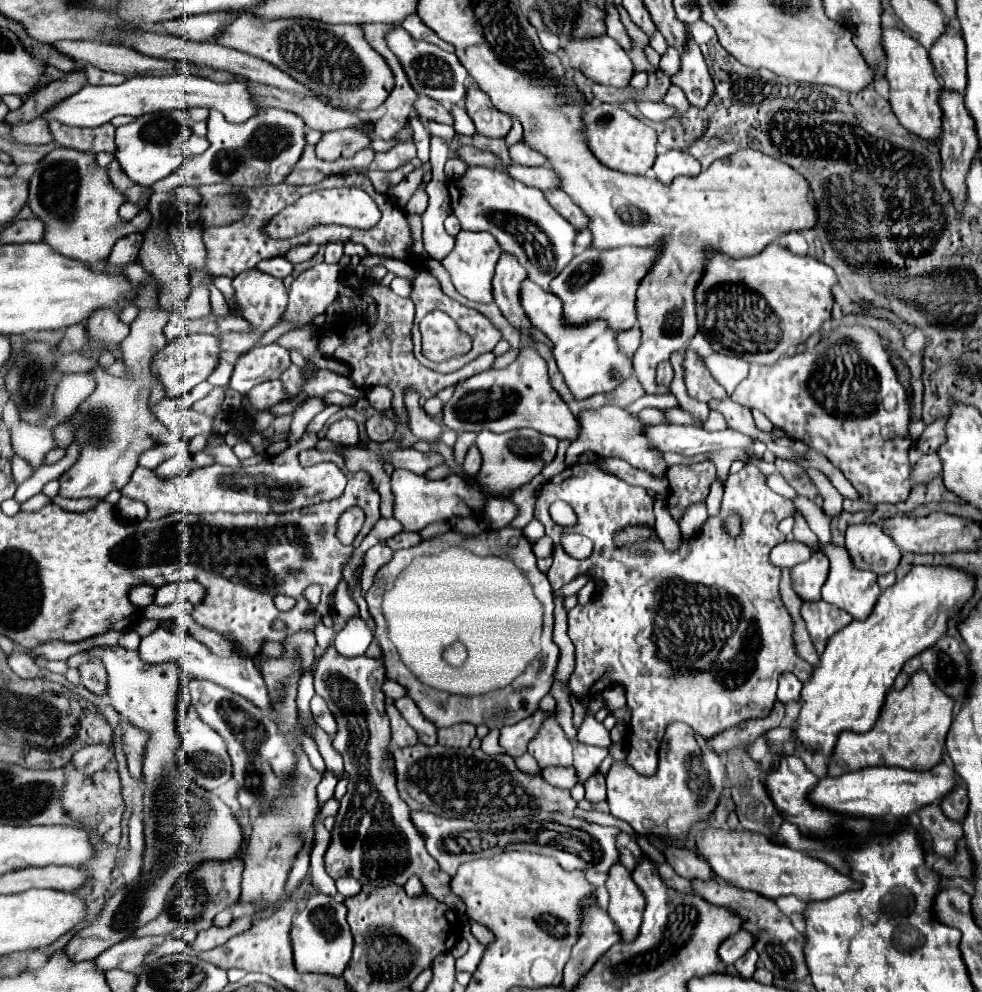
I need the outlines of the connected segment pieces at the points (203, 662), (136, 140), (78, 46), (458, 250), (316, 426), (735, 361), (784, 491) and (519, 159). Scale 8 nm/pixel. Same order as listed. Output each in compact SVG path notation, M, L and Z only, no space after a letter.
M164 628L154 630L152 634L144 636L138 648L138 656L140 660L148 662L148 664L158 664L158 662L166 662L166 660L176 660L180 662L180 666L190 672L194 678L206 678L212 680L224 688L230 688L232 692L240 694L240 664L252 664L250 658L244 658L240 654L232 654L228 658L220 658L208 652L208 648L204 644L200 644L198 640L194 640L194 636L190 636L186 630L180 632L168 632Z
M154 112L136 118L134 122L116 128L116 160L130 180L142 186L152 186L154 182L176 172L186 162L184 144L192 130L188 126L186 112Z
M60 40L58 44L52 44L60 54L72 58L78 68L84 66L96 66L100 70L118 72L124 76L140 74L140 72L152 72L152 70L170 70L176 68L170 60L150 58L144 56L132 48L124 48L120 44L104 44L98 40Z
M460 232L456 236L454 250L450 252L450 256L446 256L442 260L442 266L448 270L448 274L452 278L452 284L456 286L456 290L462 296L466 296L472 302L490 304L494 300L492 278L494 278L494 268L496 268L496 262L498 262L500 254L502 254L500 244L488 232Z
M329 405L328 407L326 407L324 411L316 415L307 425L306 432L314 434L320 432L330 416L339 411L341 408L341 405Z
M722 352L706 356L704 364L712 372L712 376L726 388L728 396L744 380L744 376L748 374L748 368L750 368L750 364L746 360L742 360L738 356L728 356Z
M776 472L776 474L772 474L772 476L768 476L768 486L774 490L774 492L778 492L780 496L786 496L786 498L790 498L790 500L794 500L794 498L798 498L798 494L796 494L796 490Z
M522 142L516 144L512 150L510 150L510 158L512 158L512 164L526 164L526 166L544 166L546 164L546 158L530 148L526 148Z

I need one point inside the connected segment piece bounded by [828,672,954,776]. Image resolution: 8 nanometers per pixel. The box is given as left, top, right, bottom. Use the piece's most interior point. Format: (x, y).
(910, 733)

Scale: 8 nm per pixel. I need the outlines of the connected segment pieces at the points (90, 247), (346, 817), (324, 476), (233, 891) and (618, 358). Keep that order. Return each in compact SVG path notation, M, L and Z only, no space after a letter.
M72 148L52 150L40 160L38 170L30 178L28 206L46 226L44 242L58 254L72 260L82 260L94 270L106 262L112 246L122 236L146 232L150 226L148 216L138 216L130 222L124 222L118 216L122 202L126 202L126 198L112 186L106 170L96 164L96 156Z
M334 646L324 652L314 670L314 690L326 700L338 722L334 748L342 754L344 768L350 774L348 792L342 798L332 828L332 840L324 856L324 868L334 880L354 876L362 884L374 886L404 884L412 874L416 874L430 896L442 900L458 914L464 914L466 906L450 892L450 876L446 876L438 862L430 858L422 836L418 836L418 830L410 824L410 808L396 790L394 772L382 764L390 742L390 724L384 710L386 696L382 692L384 682L386 668L382 668L382 660L368 656L346 658L340 656Z
M300 444L290 446L278 456L266 458L254 466L244 468L228 468L222 464L204 466L174 480L160 480L148 468L138 466L130 478L130 482L120 490L124 496L140 500L148 506L148 520L160 520L174 512L230 512L230 514L282 514L292 512L312 502L334 500L346 488L346 476L340 472L336 464L316 464L316 466L300 466L298 462Z
M228 860L226 864L202 864L202 868L190 872L190 876L184 876L178 882L178 888L170 890L164 912L154 922L148 922L146 926L138 928L134 936L170 934L172 930L182 926L182 922L194 928L196 932L210 928L214 924L214 916L238 900L242 870L244 870L242 860Z
M524 280L522 282L522 306L530 318L530 322L540 330L546 332L546 338L554 344L552 354L564 380L572 394L578 400L584 400L594 394L612 392L634 374L632 358L628 358L616 340L616 332L606 324L606 320L592 320L590 324L582 324L582 328L570 328L566 320L562 320L562 302L552 292L542 290L538 284Z

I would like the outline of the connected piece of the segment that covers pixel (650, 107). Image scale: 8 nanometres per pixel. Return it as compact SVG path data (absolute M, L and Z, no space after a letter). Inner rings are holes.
M639 102L636 104L639 112L644 112L645 118L654 121L661 122L666 121L674 115L674 109L670 106L666 106L663 102Z

